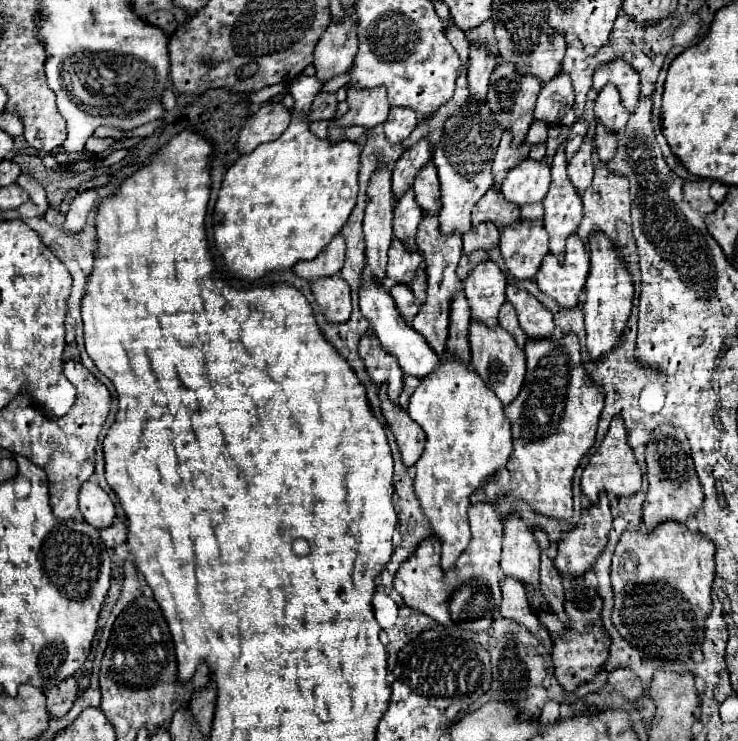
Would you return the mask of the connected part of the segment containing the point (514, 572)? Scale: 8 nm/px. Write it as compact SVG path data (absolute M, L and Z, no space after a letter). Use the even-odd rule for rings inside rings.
M512 513L504 523L504 547L500 569L506 577L514 577L524 583L524 587L538 589L538 545L532 531Z

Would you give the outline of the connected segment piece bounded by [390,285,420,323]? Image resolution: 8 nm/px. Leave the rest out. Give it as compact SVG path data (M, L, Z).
M394 285L390 289L390 295L400 311L400 315L406 319L406 323L412 321L412 317L418 313L418 303L414 301L414 295L412 295L412 289L408 285Z

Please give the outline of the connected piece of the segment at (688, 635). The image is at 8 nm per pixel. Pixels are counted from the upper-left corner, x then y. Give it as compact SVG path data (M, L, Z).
M674 521L658 525L652 533L626 531L612 555L610 579L614 595L614 627L634 649L642 649L646 657L660 661L688 661L700 651L704 621L712 611L710 587L714 581L714 545L710 539L700 533L690 533L686 525Z

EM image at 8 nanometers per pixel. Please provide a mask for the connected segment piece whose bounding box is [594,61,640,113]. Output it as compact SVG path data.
M612 61L602 65L594 73L594 89L600 93L604 85L612 83L622 99L622 105L628 109L628 113L636 111L638 97L640 97L640 77L638 73L624 61Z

